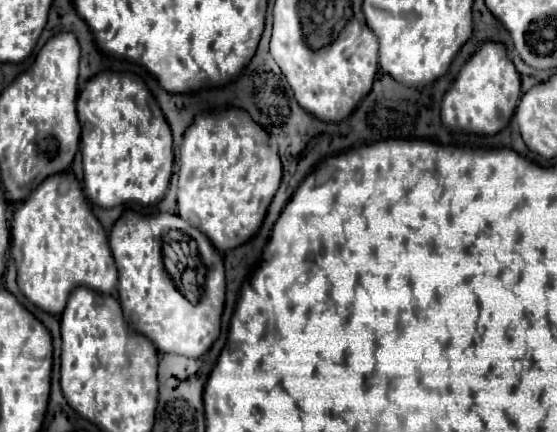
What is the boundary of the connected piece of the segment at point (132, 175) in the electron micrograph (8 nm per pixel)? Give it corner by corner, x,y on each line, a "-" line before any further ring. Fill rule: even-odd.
100,72
86,82
76,108
82,126
84,192
92,204
112,208
132,200
142,204
160,202
172,176
172,132
144,80
136,74
134,84
132,76

